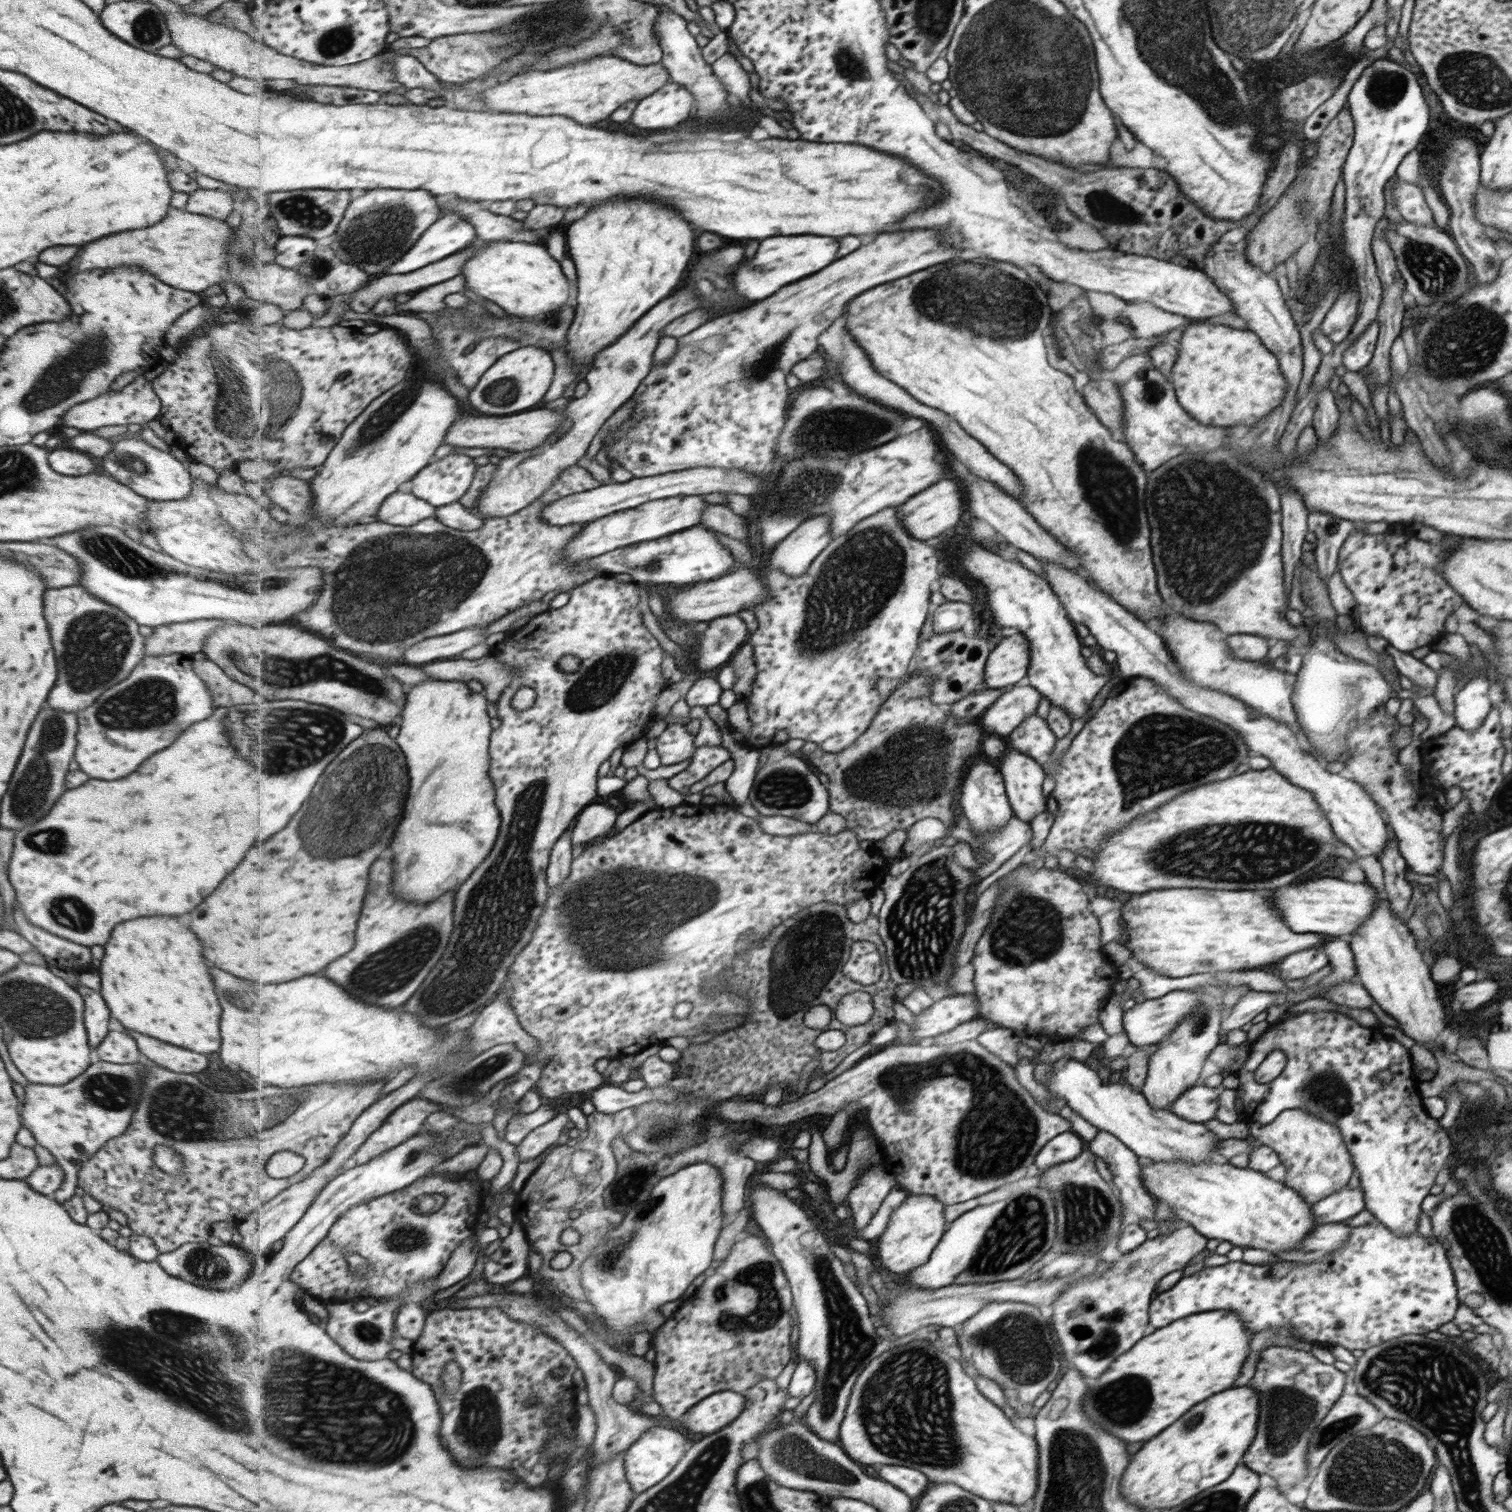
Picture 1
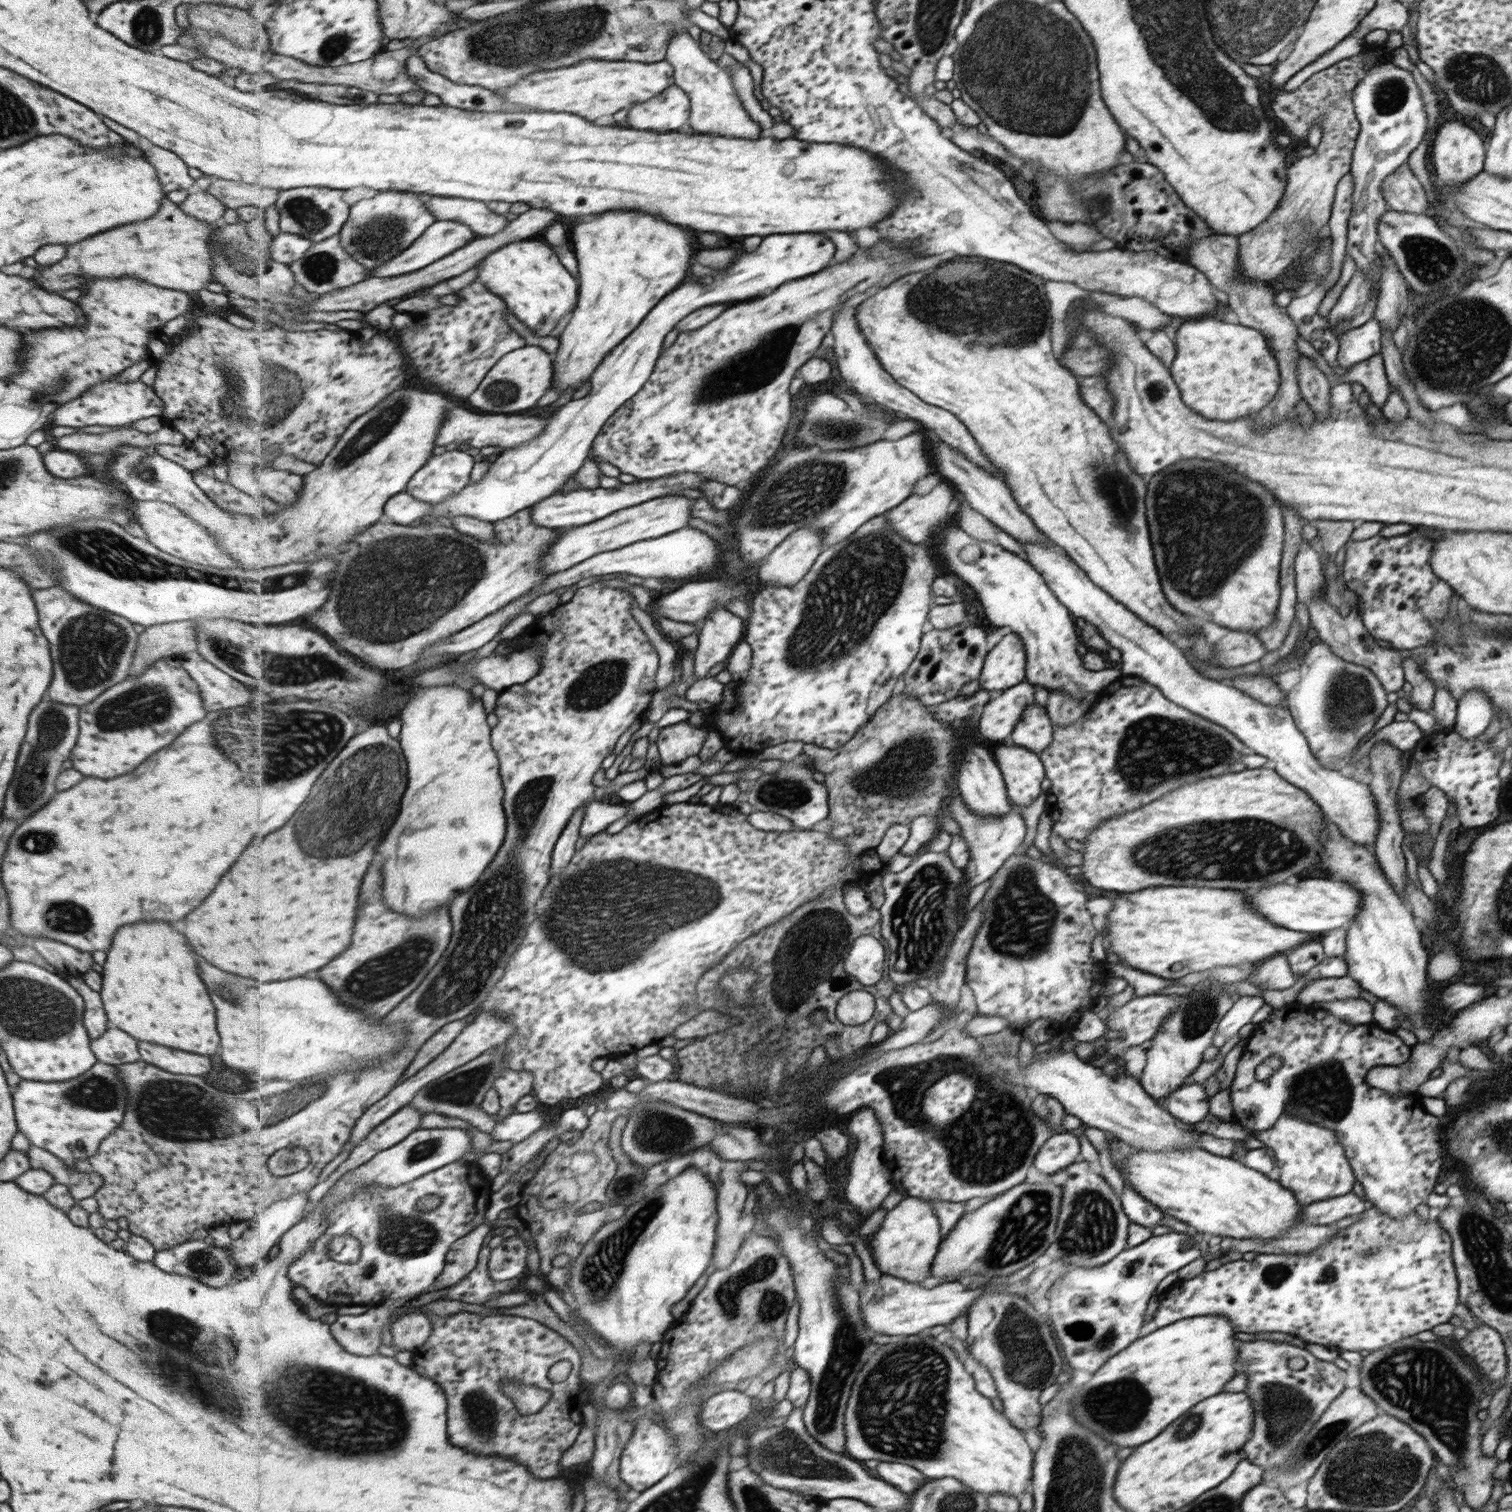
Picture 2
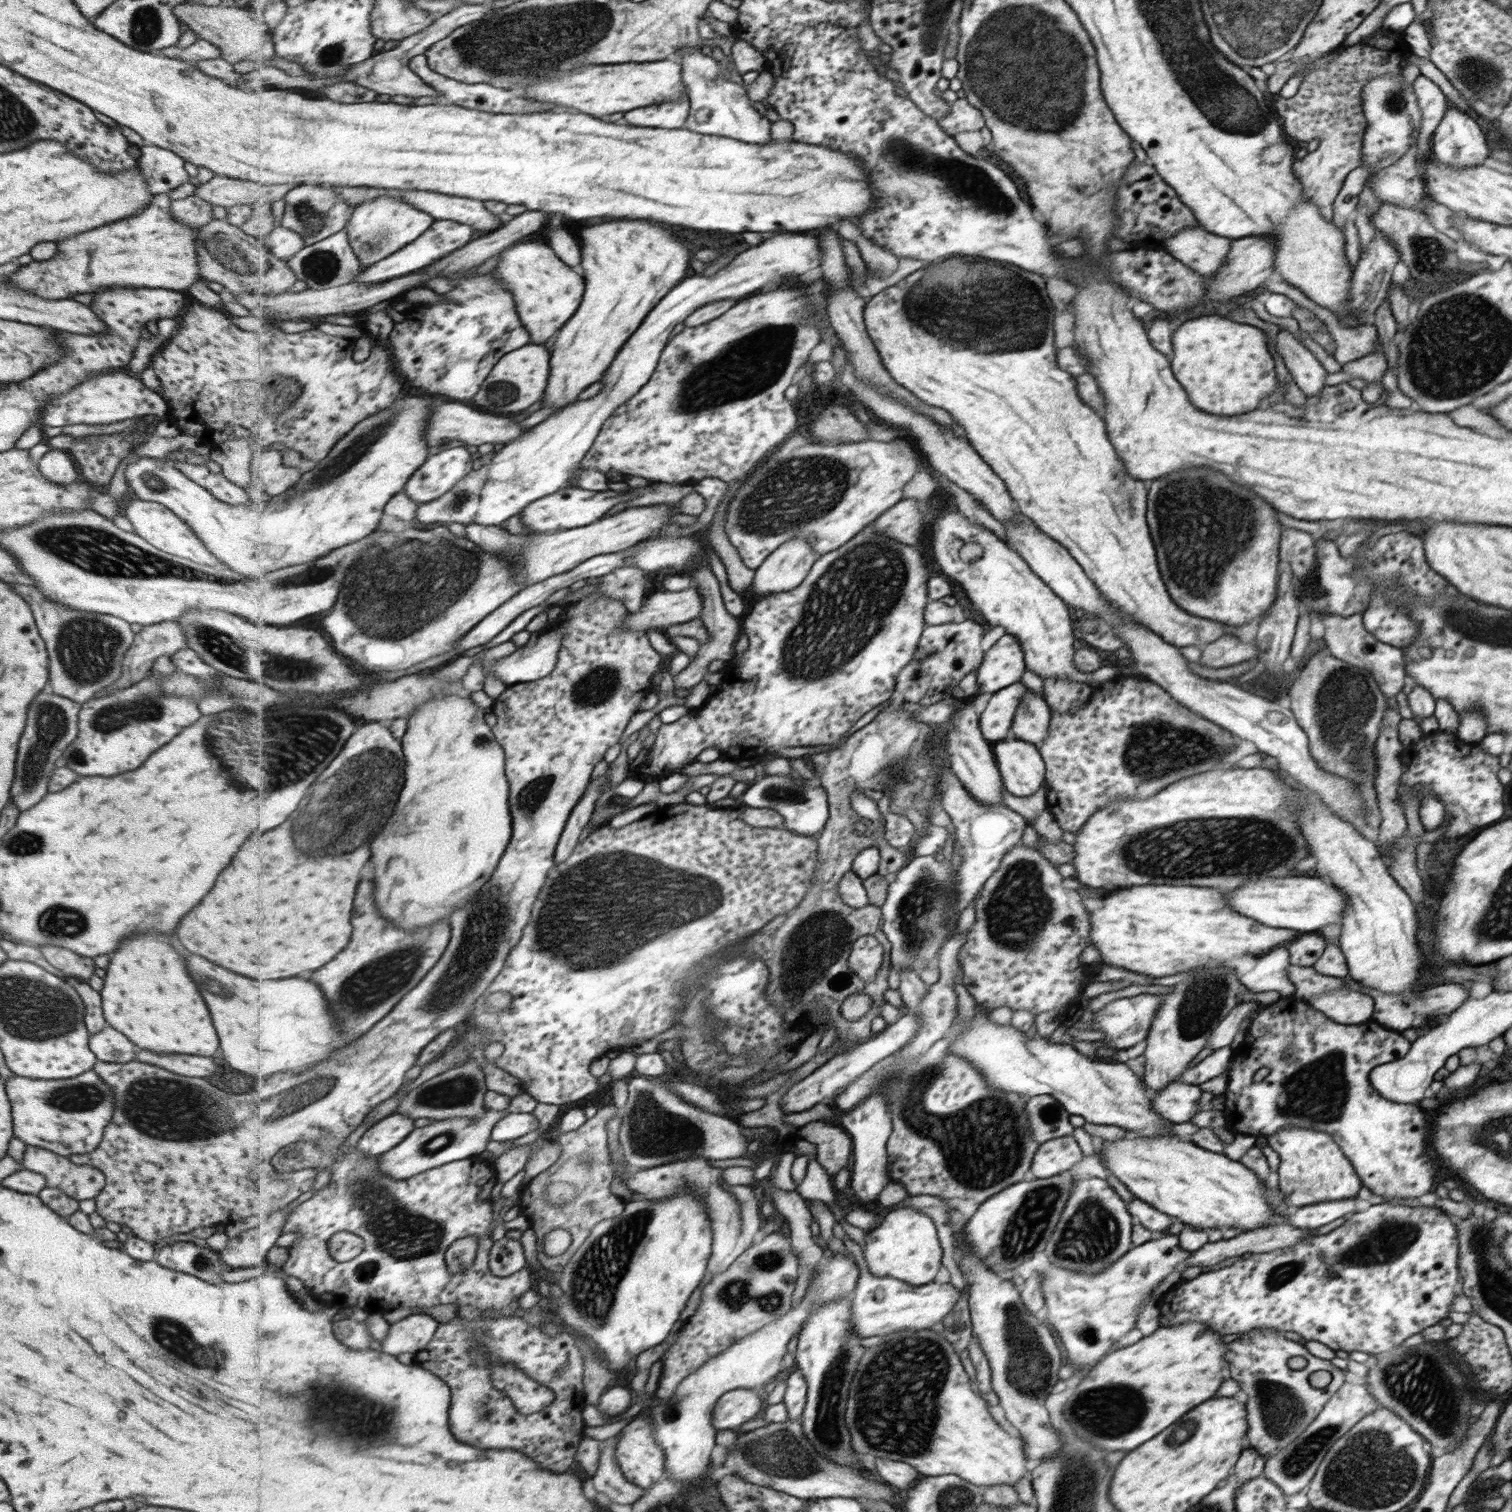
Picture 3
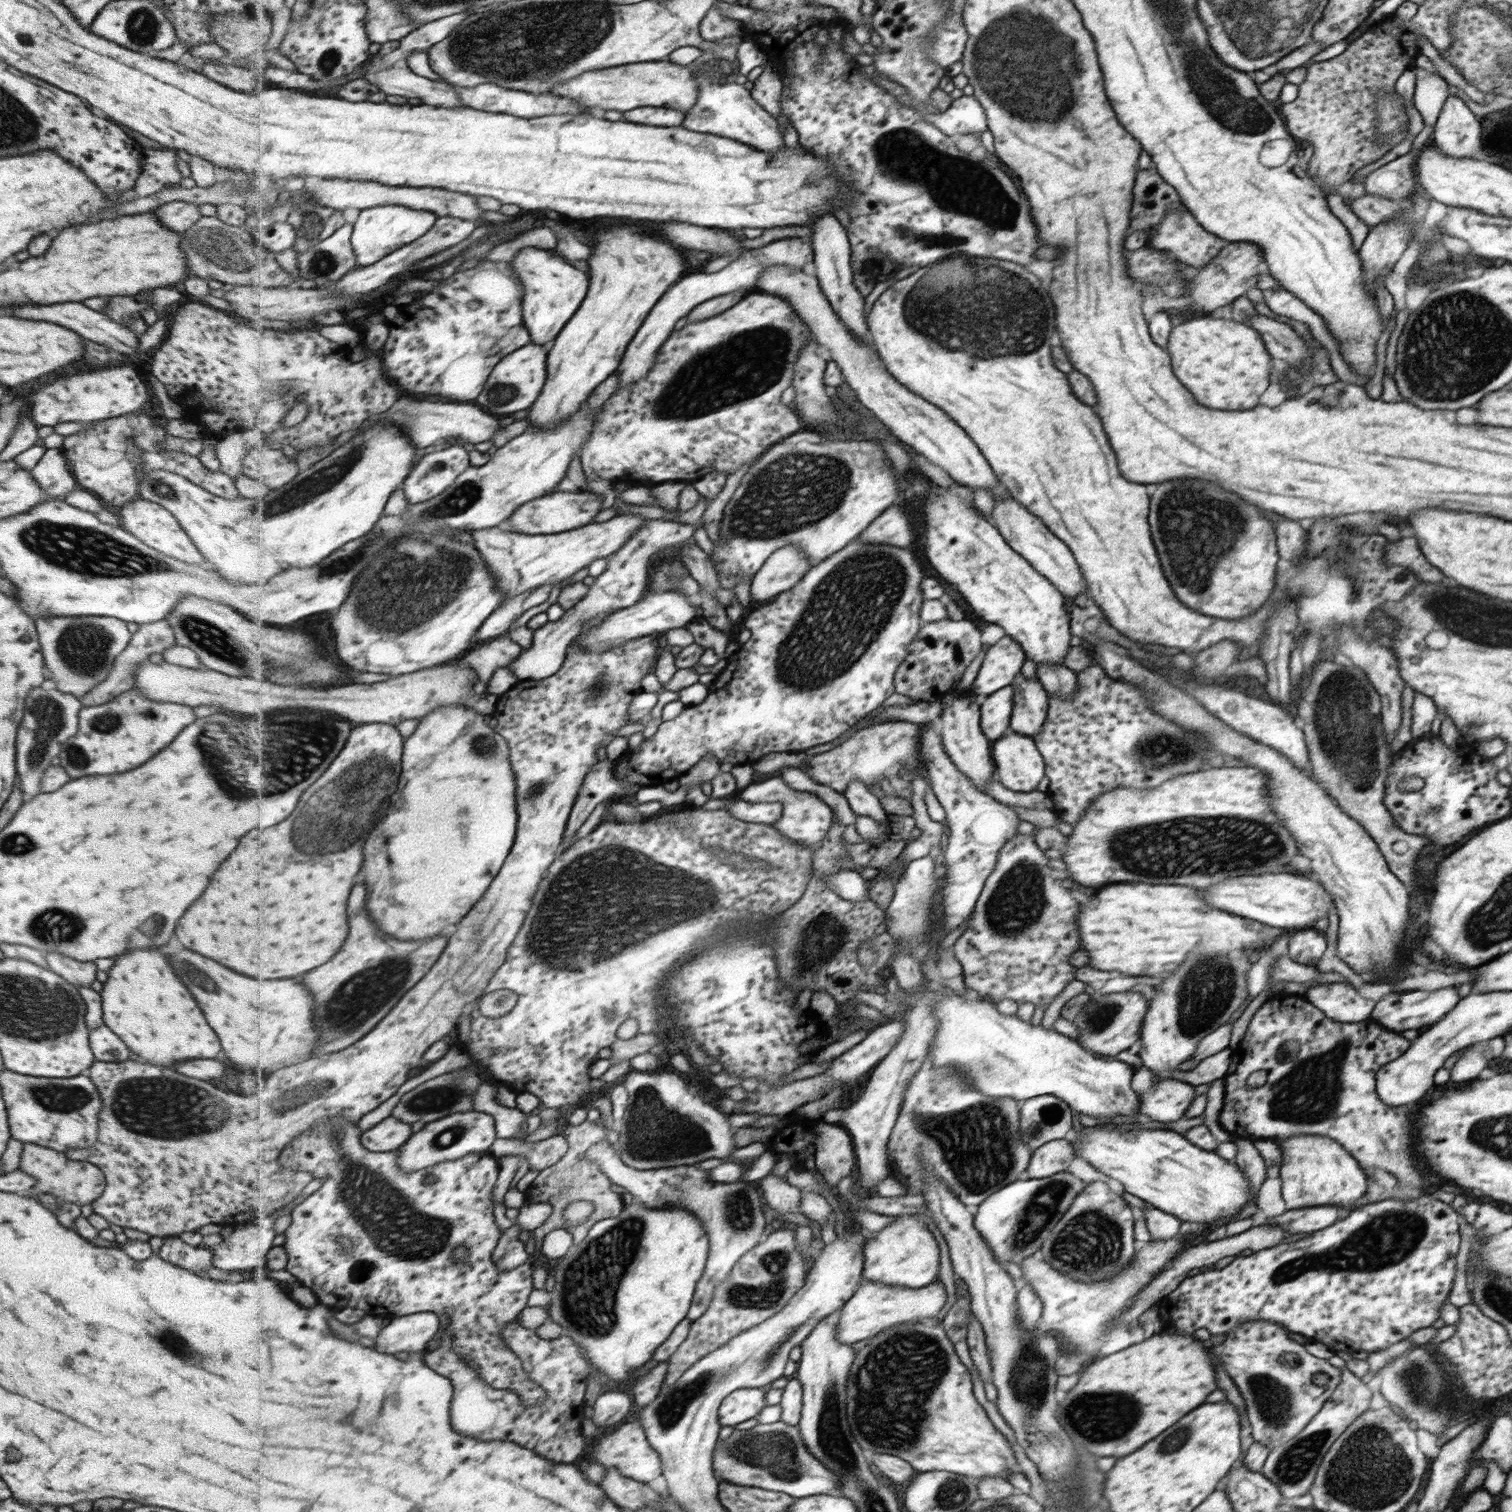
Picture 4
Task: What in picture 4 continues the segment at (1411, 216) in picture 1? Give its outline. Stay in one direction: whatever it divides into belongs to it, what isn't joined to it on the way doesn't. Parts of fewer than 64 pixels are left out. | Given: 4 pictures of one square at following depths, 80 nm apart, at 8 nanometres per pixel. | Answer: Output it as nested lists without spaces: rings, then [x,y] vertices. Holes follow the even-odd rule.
[[[1424,125],[1412,140],[1408,152],[1367,174],[1362,182],[1366,194],[1374,194],[1400,203],[1410,198],[1414,191],[1419,189],[1414,170],[1416,158],[1429,143],[1433,129],[1433,126]]]

